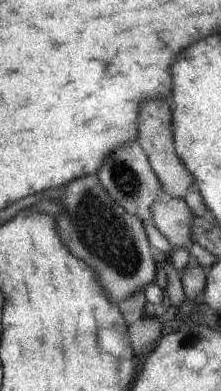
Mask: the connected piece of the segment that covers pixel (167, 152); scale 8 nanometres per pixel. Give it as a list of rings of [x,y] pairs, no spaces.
[[[147,100],[143,104],[139,116],[138,143],[148,155],[148,161],[150,161],[153,172],[161,183],[162,193],[175,199],[181,199],[186,193],[186,189],[192,185],[192,177],[184,169],[177,153],[174,153],[173,137],[170,135],[170,130],[171,109],[168,101],[162,103],[162,101]]]

